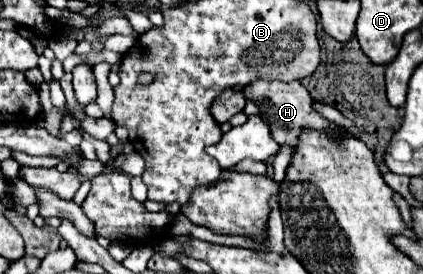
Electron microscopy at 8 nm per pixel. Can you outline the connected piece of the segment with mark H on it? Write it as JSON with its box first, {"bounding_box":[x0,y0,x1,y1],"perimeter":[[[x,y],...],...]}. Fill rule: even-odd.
{"bounding_box":[244,81,330,149],"perimeter":[[[254,81],[250,85],[244,87],[244,93],[248,97],[244,113],[246,115],[260,115],[264,117],[264,121],[270,125],[272,135],[276,137],[276,141],[280,145],[290,145],[292,149],[298,143],[298,135],[304,127],[312,127],[312,129],[330,129],[330,121],[324,119],[322,115],[318,115],[312,109],[314,99],[310,97],[310,93],[302,87],[300,81],[292,81],[292,83],[280,83],[280,81]]]}

